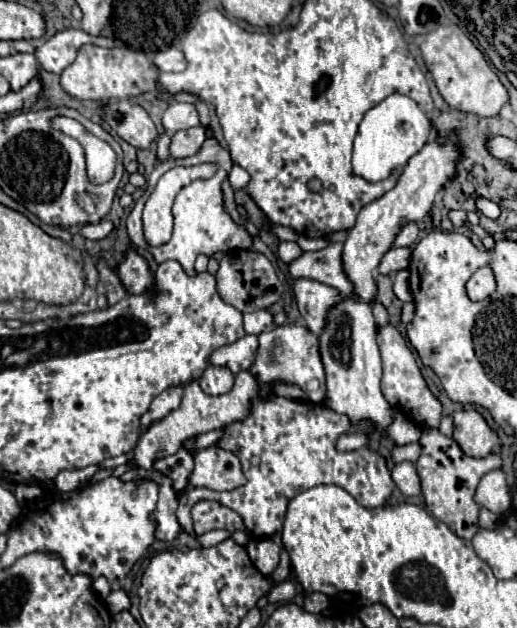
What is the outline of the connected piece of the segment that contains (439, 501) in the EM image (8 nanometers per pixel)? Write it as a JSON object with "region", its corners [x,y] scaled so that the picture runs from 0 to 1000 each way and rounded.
{"region":[[[818,683],[810,705],[814,705],[814,728],[807,731],[803,744],[814,763],[814,785],[830,817],[845,823],[853,833],[861,833],[868,842],[876,842],[884,855],[911,858],[926,846],[923,833],[926,804],[915,795],[919,775],[938,753],[969,744],[969,728],[965,725],[946,725],[934,731],[907,728],[872,696],[861,696],[849,683]]]}

